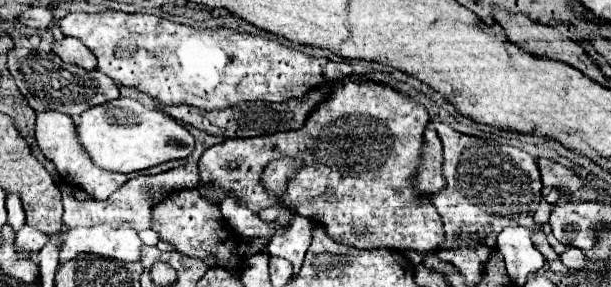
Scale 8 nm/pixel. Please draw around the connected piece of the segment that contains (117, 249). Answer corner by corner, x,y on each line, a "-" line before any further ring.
109,223
75,227
65,235
59,261
73,259
77,253
95,253
101,257
115,257
123,263
135,263
141,259
141,247
143,241
129,223
121,223
115,229

